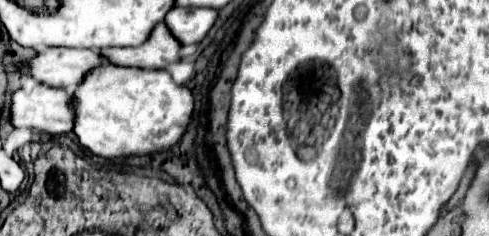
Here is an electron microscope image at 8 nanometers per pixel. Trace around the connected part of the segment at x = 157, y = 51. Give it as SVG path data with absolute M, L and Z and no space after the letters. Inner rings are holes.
M162 22L154 28L154 36L146 40L146 44L136 48L106 48L106 56L110 56L112 64L118 66L136 66L146 70L166 68L172 62L180 60L182 44Z

